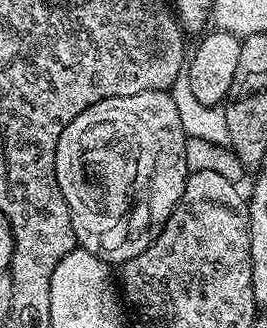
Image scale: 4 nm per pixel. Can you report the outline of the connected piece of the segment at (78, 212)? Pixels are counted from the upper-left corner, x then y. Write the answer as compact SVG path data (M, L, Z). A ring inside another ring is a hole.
M144 91L143 93L131 93L131 97L111 97L83 109L67 129L63 129L63 137L59 137L59 145L55 149L55 173L59 181L59 189L69 206L71 221L75 229L80 250L94 254L110 265L124 265L131 257L139 257L143 249L147 249L155 241L155 237L165 227L165 222L171 217L175 205L183 197L185 181L191 172L185 156L185 140L187 136L183 129L183 122L179 117L179 110L175 107L175 101L169 91Z

